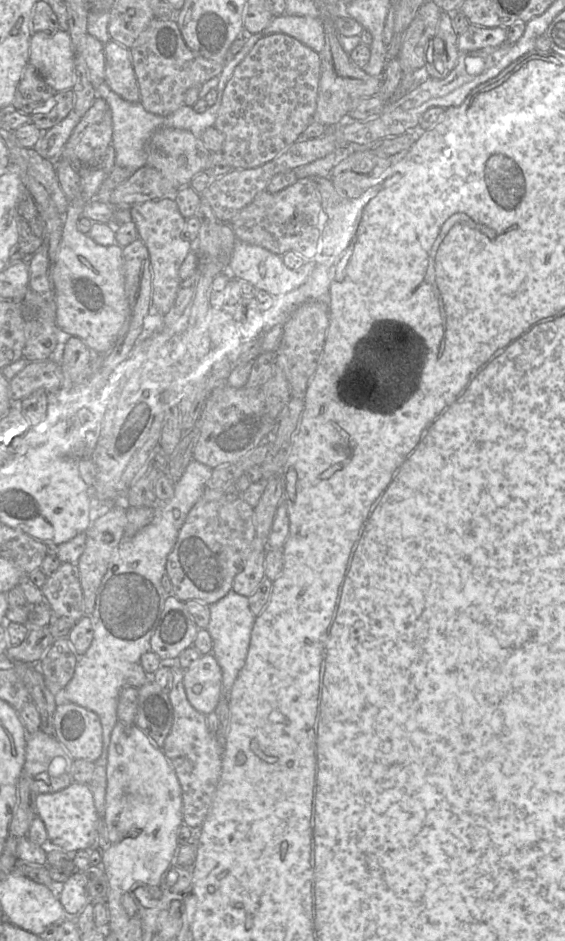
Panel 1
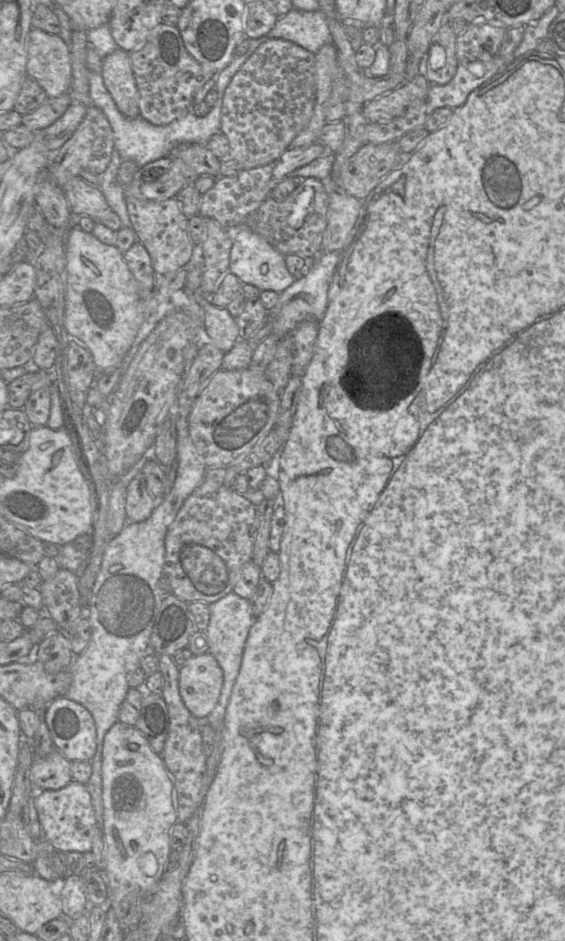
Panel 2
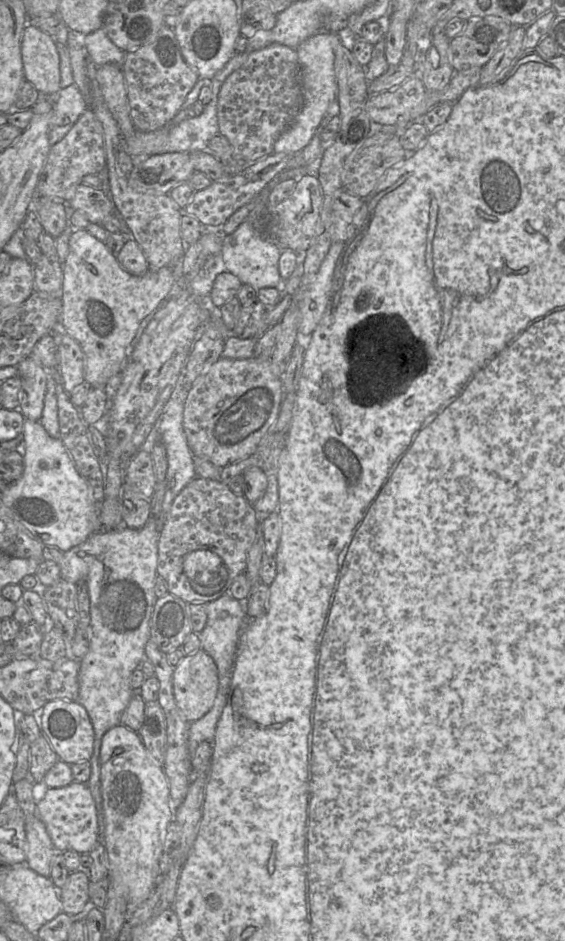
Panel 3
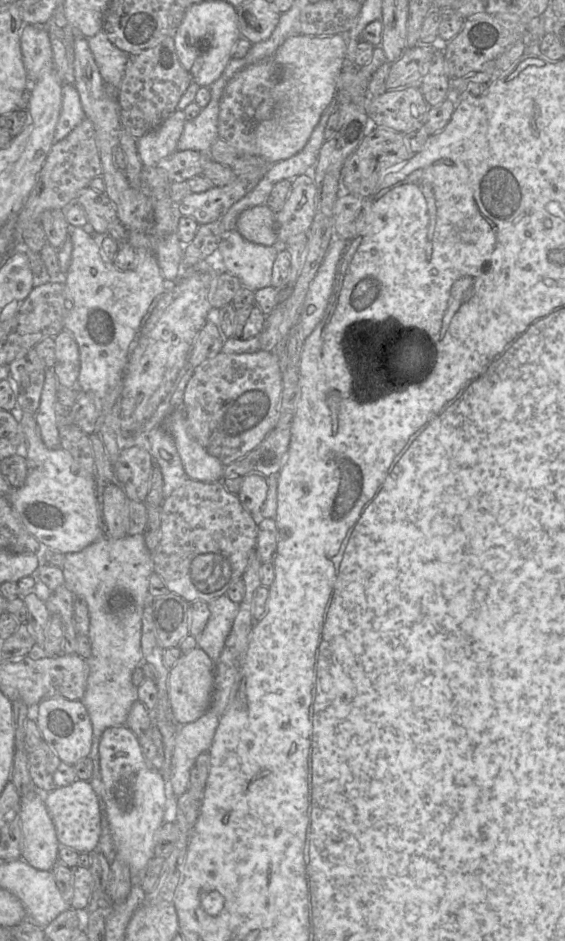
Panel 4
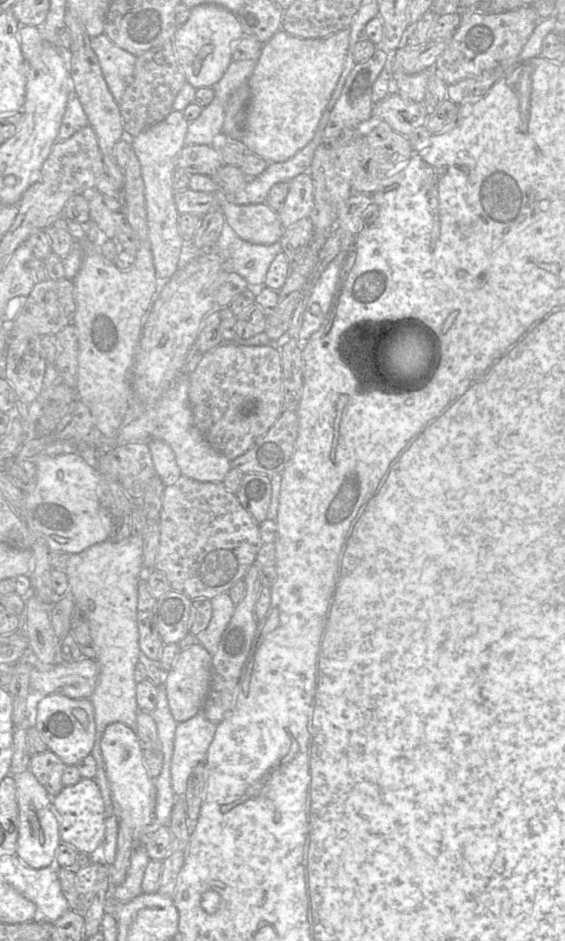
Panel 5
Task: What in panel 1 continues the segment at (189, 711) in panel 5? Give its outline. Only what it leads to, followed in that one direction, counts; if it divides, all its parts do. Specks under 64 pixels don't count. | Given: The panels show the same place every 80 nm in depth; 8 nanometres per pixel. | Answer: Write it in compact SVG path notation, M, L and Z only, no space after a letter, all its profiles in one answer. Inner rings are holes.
M212 653L202 655L184 670L183 685L195 710L205 716L215 711L222 697L222 671Z

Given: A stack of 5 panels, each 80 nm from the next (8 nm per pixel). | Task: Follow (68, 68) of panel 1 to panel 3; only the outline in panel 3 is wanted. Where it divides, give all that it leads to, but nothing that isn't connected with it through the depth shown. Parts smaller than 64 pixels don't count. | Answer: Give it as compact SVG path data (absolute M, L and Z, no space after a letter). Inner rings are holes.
M28 22L21 37L21 56L25 80L42 96L55 97L61 89L55 38Z

